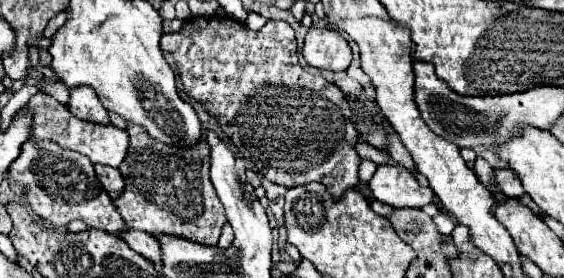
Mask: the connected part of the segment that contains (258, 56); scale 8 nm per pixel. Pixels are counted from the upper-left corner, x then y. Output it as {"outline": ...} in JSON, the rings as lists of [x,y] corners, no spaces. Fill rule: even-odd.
{"outline":[[[190,17],[184,21],[180,31],[164,33],[160,47],[174,55],[184,91],[202,101],[206,109],[218,117],[240,157],[252,161],[256,171],[268,181],[284,187],[322,181],[332,197],[340,197],[358,185],[358,167],[362,159],[356,153],[358,133],[352,121],[350,105],[336,85],[310,75],[300,65],[294,29],[286,21],[268,21],[260,31],[250,31],[244,23],[230,17]]]}

